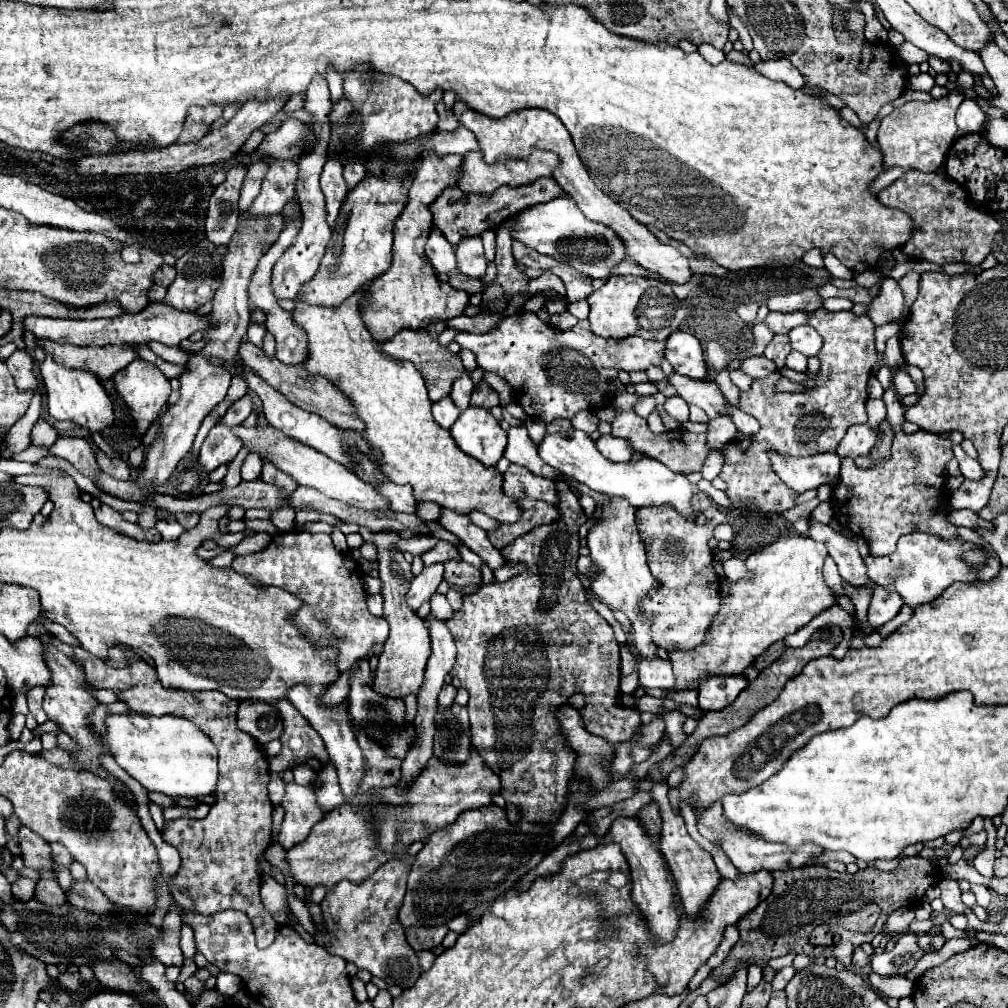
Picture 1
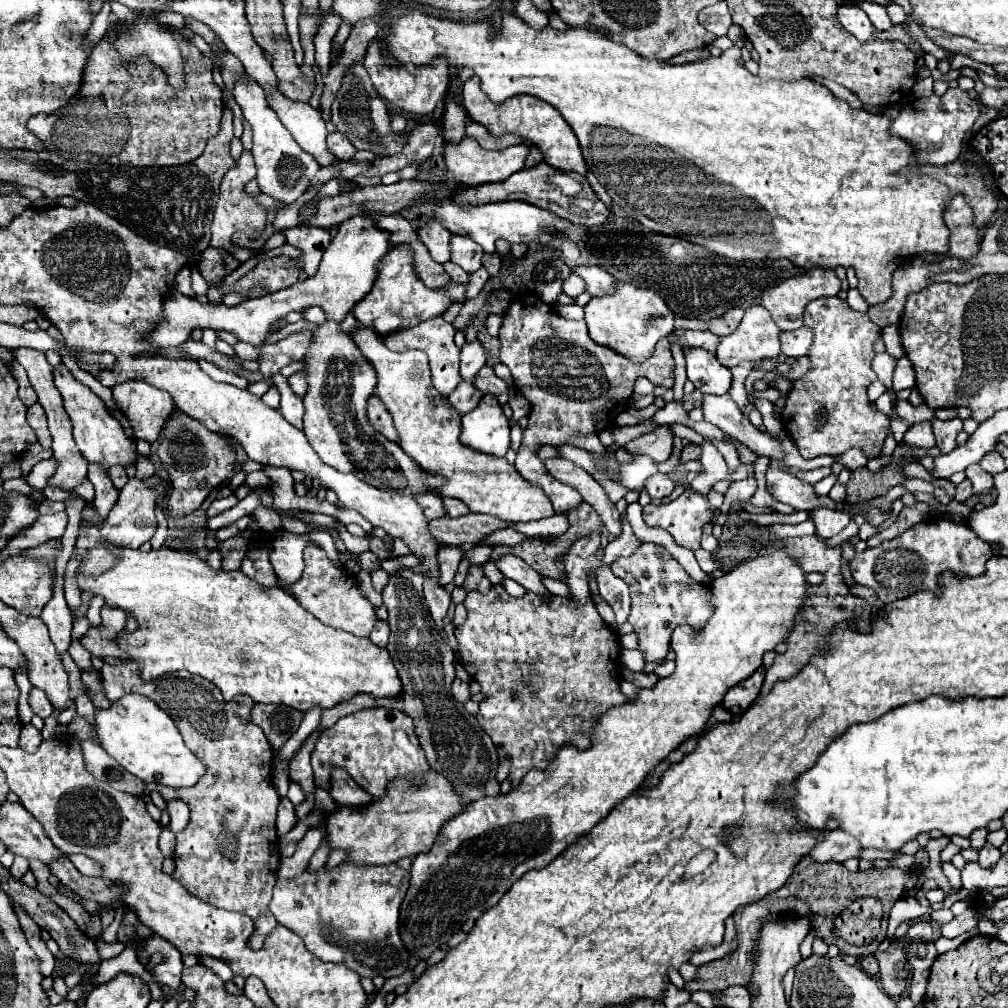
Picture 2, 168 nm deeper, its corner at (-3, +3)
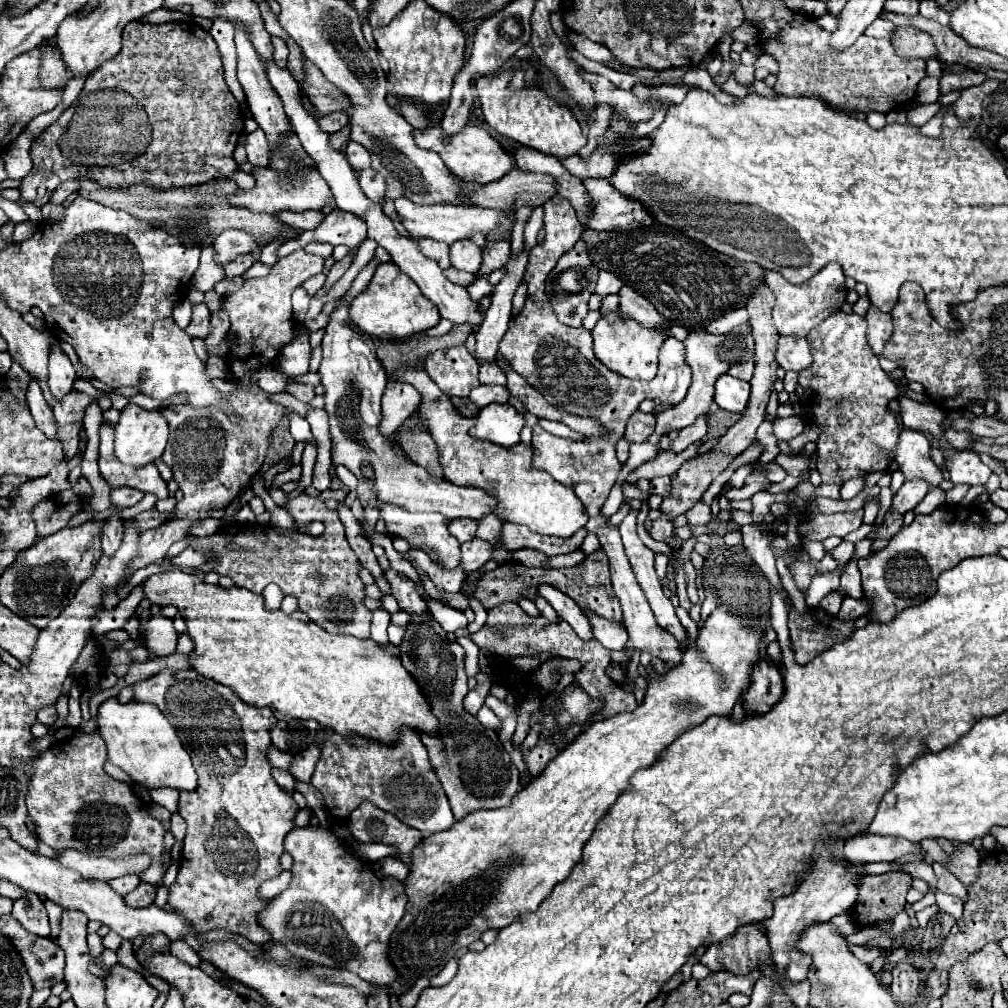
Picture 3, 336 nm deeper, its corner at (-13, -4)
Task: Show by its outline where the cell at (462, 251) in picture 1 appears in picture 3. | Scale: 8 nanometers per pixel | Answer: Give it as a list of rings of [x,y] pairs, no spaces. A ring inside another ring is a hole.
[[[457,240],[451,244],[449,258],[451,266],[455,266],[457,270],[477,274],[481,266],[481,248],[475,246],[471,240]]]

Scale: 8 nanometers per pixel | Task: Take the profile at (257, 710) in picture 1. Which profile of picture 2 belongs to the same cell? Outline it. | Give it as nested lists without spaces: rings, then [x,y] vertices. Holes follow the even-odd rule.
[[[255,703],[251,709],[251,721],[255,721],[255,725],[263,729],[273,749],[279,749],[297,731],[301,719],[303,719],[303,713],[287,705]]]

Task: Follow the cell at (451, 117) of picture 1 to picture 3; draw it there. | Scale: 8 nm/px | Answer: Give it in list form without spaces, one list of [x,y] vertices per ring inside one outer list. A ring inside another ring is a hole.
[[[393,262],[377,266],[369,286],[353,300],[349,312],[351,312],[351,320],[365,334],[385,340],[397,340],[417,332],[425,332],[427,328],[437,326],[441,318],[435,304],[429,298],[425,298],[419,286],[409,276],[399,272],[399,268]]]

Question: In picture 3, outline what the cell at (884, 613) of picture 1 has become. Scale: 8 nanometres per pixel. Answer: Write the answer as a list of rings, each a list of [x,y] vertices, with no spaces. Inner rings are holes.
[[[845,598],[843,600],[843,604],[841,604],[841,610],[839,610],[839,614],[837,616],[841,616],[841,620],[857,620],[857,618],[861,618],[865,612],[869,612],[869,600],[865,598],[863,600],[863,604],[861,604],[861,600],[855,600],[855,598]]]

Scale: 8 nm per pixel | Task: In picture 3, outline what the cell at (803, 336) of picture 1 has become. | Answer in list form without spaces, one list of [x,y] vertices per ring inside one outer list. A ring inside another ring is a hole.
[[[781,336],[777,344],[777,364],[783,370],[801,372],[811,364],[811,352],[807,338],[797,336]]]

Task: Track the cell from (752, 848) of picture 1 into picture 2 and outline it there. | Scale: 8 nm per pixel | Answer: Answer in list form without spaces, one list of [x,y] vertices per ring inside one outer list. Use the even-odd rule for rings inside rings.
[[[835,829],[835,831],[815,831],[815,833],[821,835],[821,839],[815,843],[815,847],[809,853],[809,857],[813,861],[843,863],[851,857],[859,857],[861,845],[849,833],[839,831],[839,829]]]

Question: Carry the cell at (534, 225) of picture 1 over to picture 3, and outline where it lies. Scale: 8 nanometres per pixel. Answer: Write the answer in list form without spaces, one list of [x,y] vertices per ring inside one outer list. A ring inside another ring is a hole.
[[[397,198],[395,200],[395,210],[397,216],[401,220],[401,224],[405,226],[405,230],[413,236],[413,238],[433,238],[433,240],[445,242],[445,244],[453,244],[461,238],[467,238],[471,232],[491,232],[495,226],[505,230],[505,228],[513,228],[515,226],[515,218],[509,218],[505,212],[501,210],[489,210],[489,208],[477,208],[477,206],[453,206],[453,204],[435,204],[435,206],[419,206],[413,204],[407,198]]]

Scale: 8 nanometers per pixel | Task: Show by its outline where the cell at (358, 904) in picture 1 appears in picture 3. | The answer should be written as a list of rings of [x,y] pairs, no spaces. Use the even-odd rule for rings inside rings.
[[[305,826],[291,830],[289,836],[285,836],[285,852],[289,852],[293,858],[291,884],[267,904],[261,916],[257,916],[257,922],[263,924],[271,940],[283,944],[297,958],[325,966],[341,966],[369,982],[393,982],[397,978],[397,970],[387,958],[387,944],[393,928],[405,914],[407,896],[401,880],[377,876],[345,844],[341,844],[331,830],[321,826]]]

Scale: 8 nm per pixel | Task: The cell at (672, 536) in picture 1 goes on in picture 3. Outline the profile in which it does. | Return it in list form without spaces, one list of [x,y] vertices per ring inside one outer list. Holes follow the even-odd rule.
[[[699,500],[685,516],[689,518],[689,528],[693,528],[695,524],[709,524],[711,522],[711,508],[703,500]]]

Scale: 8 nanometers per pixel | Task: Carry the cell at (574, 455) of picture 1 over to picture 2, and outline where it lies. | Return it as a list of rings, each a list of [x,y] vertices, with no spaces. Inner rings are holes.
[[[635,455],[633,461],[619,463],[619,483],[629,491],[641,493],[645,489],[645,481],[655,473],[659,473],[659,469],[657,463],[651,461],[651,457]]]

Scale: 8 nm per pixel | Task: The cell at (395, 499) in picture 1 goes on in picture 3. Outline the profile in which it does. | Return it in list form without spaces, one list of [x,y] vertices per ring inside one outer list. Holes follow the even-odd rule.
[[[469,518],[453,520],[453,522],[449,524],[449,532],[451,532],[459,542],[469,542],[469,540],[475,538],[477,522],[475,522],[475,520],[469,520]]]

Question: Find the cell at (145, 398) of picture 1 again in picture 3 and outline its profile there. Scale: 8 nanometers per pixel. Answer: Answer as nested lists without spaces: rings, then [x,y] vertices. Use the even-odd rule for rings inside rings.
[[[127,404],[127,408],[121,412],[119,422],[115,424],[115,456],[129,466],[145,466],[149,462],[155,462],[157,458],[161,458],[165,444],[167,444],[167,434],[169,434],[169,426],[167,420],[157,412],[147,412],[135,404]]]

